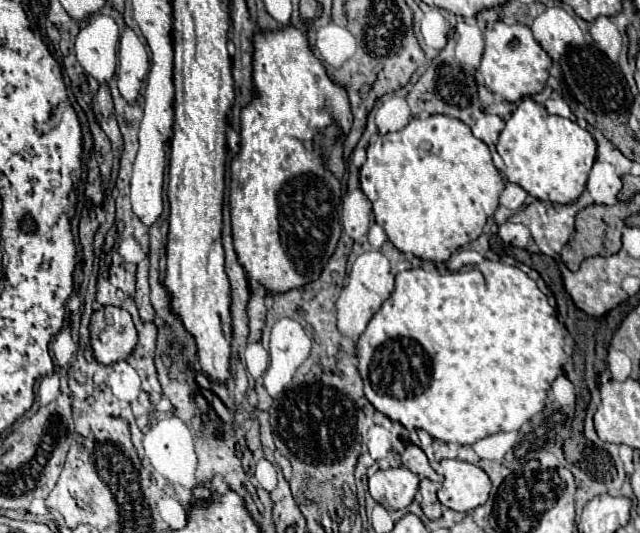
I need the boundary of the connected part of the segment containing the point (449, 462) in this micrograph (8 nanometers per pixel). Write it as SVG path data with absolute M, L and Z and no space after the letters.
M443 459L441 469L445 479L437 498L445 507L467 513L488 500L492 483L481 467L459 459Z

